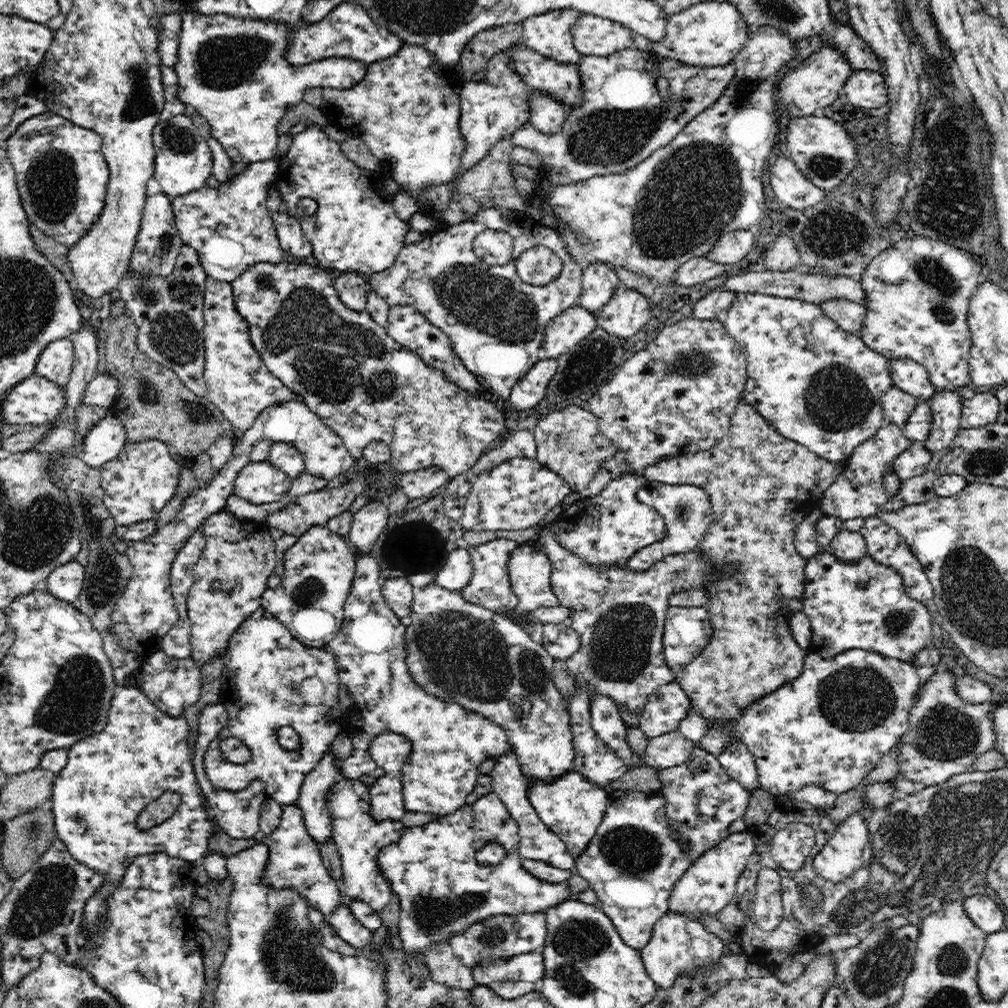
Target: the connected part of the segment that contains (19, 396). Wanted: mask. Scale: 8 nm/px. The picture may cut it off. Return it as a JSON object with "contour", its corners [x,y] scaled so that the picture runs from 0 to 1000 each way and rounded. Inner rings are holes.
{"contour":[[[31,371],[19,379],[7,394],[3,395],[3,421],[44,421],[51,420],[66,402],[63,384],[47,375]]]}

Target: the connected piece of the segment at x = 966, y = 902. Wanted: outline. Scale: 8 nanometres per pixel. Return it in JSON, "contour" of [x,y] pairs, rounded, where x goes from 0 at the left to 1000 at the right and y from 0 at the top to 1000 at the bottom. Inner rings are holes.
{"contour":[[[967,887],[955,893],[955,902],[964,915],[979,929],[997,922],[996,906],[986,893],[977,888]]]}

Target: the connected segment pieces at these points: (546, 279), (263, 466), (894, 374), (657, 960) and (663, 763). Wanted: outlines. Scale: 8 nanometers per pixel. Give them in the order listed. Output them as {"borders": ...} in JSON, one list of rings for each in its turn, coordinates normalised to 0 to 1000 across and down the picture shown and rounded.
{"borders":[[[[534,243],[516,251],[510,256],[515,275],[530,284],[548,280],[558,270],[557,256],[546,246]]],[[[268,457],[248,458],[236,468],[231,489],[255,501],[274,498],[288,486],[290,477]]],[[[882,356],[883,375],[886,383],[911,395],[921,398],[931,387],[924,380],[918,363],[903,356]]],[[[663,904],[648,920],[645,933],[636,942],[639,958],[643,968],[653,981],[669,978],[671,972],[690,962],[690,958],[710,955],[721,945],[716,933],[707,926],[700,925],[698,919],[685,908],[674,904]]],[[[674,723],[643,733],[638,756],[650,763],[667,762],[679,758],[687,748],[689,740],[686,734],[679,732]]]]}

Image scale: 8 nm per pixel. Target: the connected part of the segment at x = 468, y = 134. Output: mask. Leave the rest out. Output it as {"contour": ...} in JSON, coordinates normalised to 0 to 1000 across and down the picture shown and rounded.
{"contour":[[[496,51],[484,60],[482,74],[477,80],[464,79],[459,83],[456,94],[456,133],[460,136],[460,153],[456,155],[457,177],[464,169],[475,164],[475,161],[486,151],[492,141],[501,134],[509,134],[513,126],[525,121],[524,91],[522,80],[508,70],[504,51]]]}

